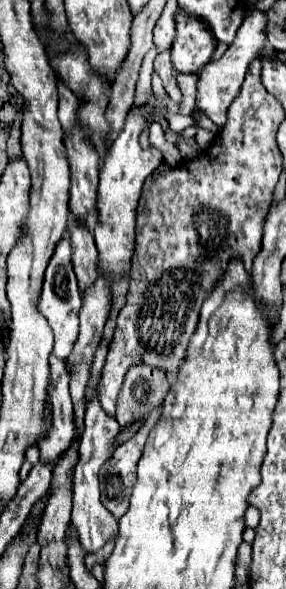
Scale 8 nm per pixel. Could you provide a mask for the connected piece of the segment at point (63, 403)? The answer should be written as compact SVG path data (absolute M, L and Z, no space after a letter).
M54 353L50 355L50 403L52 403L52 429L50 433L38 441L40 461L54 461L72 445L74 441L74 411L72 399L68 391L68 371L66 363L58 359Z

